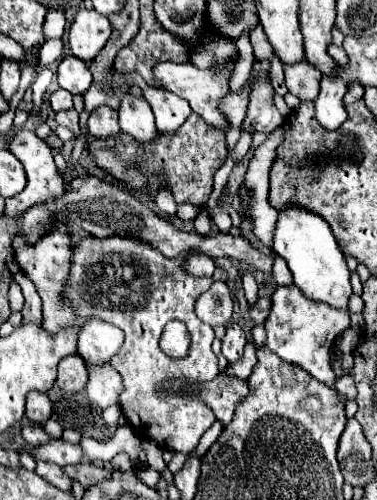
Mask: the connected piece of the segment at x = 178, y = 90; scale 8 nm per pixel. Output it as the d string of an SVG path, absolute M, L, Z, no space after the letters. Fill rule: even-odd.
M239 56L225 60L221 66L211 66L211 68L205 68L205 70L197 68L197 66L191 64L191 62L187 62L187 64L161 62L161 64L157 64L157 66L153 68L153 74L155 74L155 78L163 84L165 90L169 90L169 92L173 92L173 94L185 98L185 100L191 104L193 112L197 112L207 124L211 124L213 128L219 128L219 130L223 130L223 132L227 134L227 132L229 132L229 122L227 122L225 114L219 110L219 102L221 102L221 100L229 94L229 90L231 90L231 88L229 88L229 80L231 80L231 74L233 74L233 68L235 68L237 60L239 60Z

